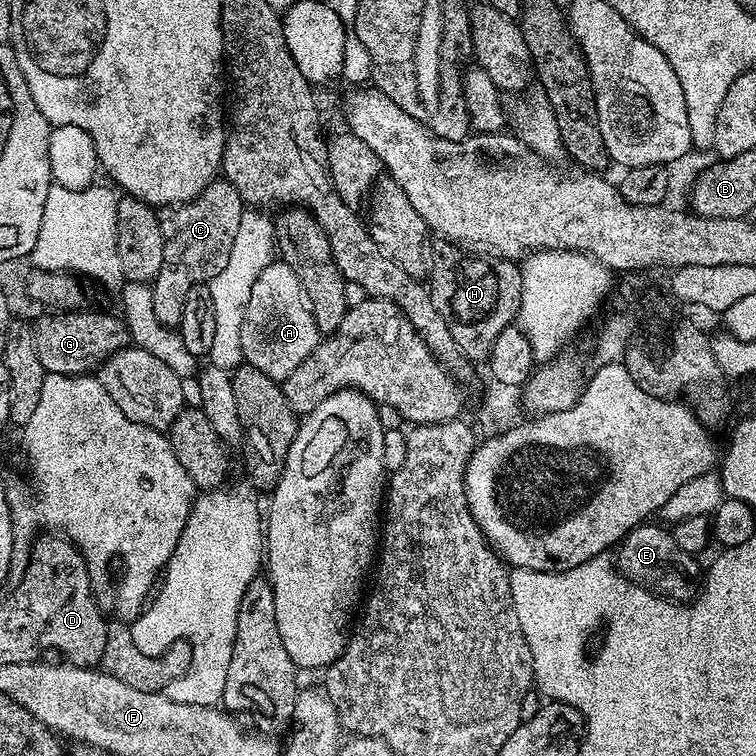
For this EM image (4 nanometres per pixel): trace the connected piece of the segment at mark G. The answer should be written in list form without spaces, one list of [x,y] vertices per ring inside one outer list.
[[[60,310],[55,314],[44,314],[40,321],[35,321],[32,324],[32,333],[34,334],[34,346],[38,350],[38,362],[42,362],[45,373],[53,372],[54,374],[66,374],[67,376],[86,376],[92,373],[95,373],[99,369],[101,364],[110,359],[111,356],[119,350],[119,348],[125,347],[129,343],[128,328],[124,324],[123,319],[119,315],[111,316],[108,312],[84,312],[85,310]]]

